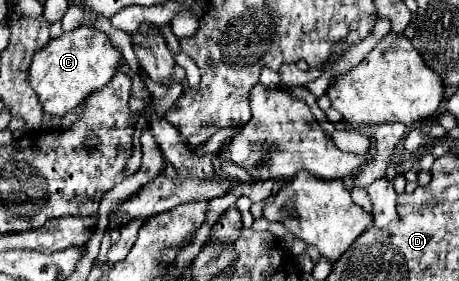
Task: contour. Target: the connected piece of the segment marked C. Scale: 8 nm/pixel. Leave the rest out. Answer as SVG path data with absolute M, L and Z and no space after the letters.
M79 26L71 32L63 32L55 40L49 40L45 48L35 52L29 70L29 84L39 94L45 112L51 116L63 116L77 108L87 94L103 88L113 78L121 62L121 52L111 44L105 32L91 26Z

